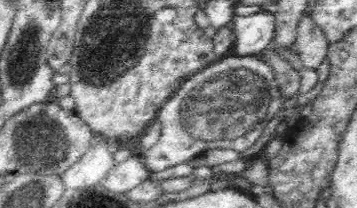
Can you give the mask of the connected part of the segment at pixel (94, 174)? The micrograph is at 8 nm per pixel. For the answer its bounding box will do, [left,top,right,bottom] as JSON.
[62,132,114,192]

